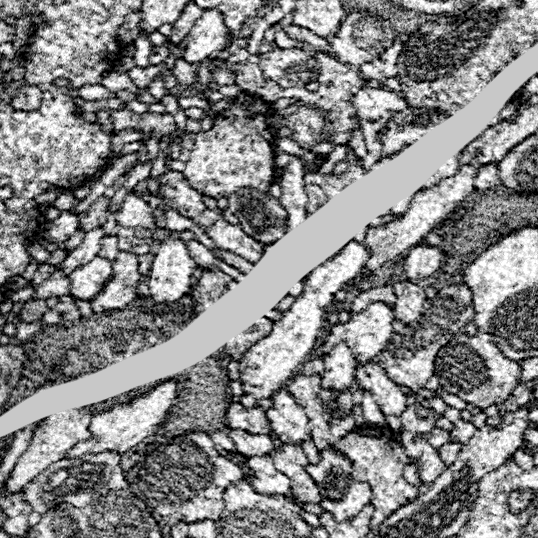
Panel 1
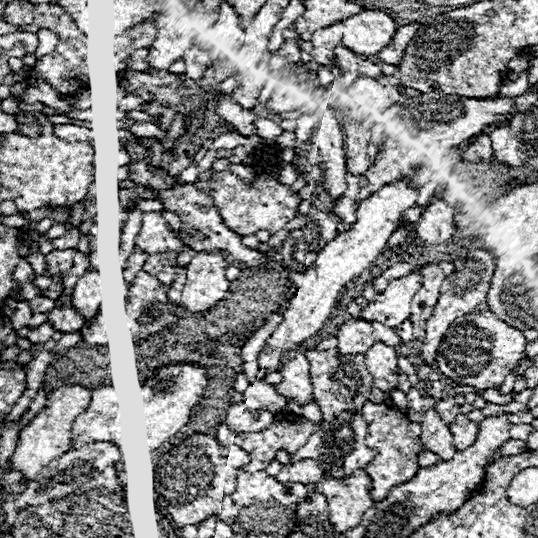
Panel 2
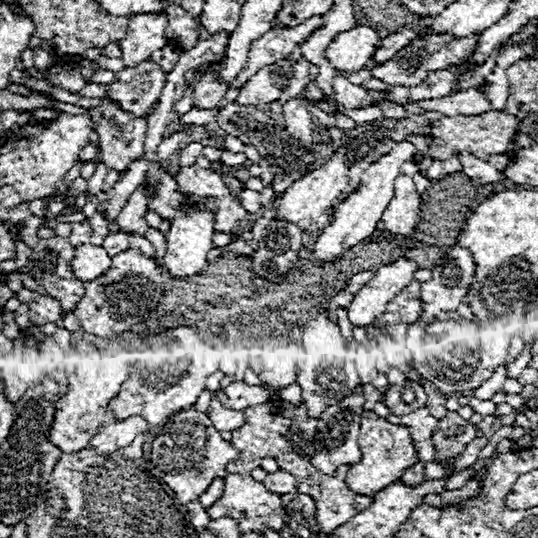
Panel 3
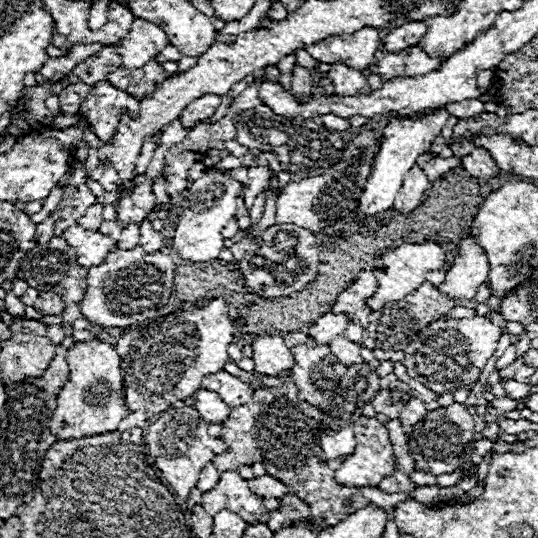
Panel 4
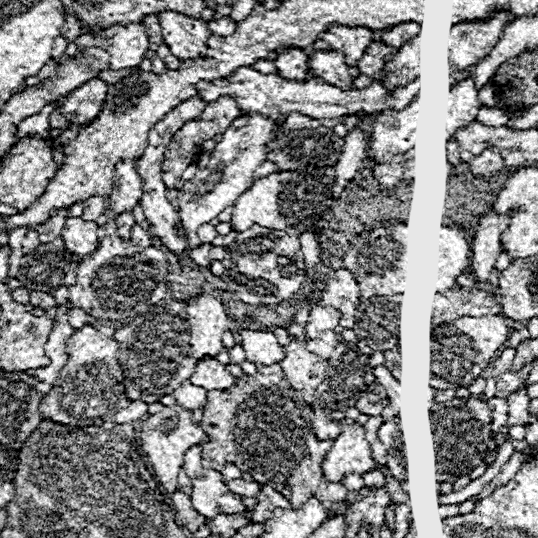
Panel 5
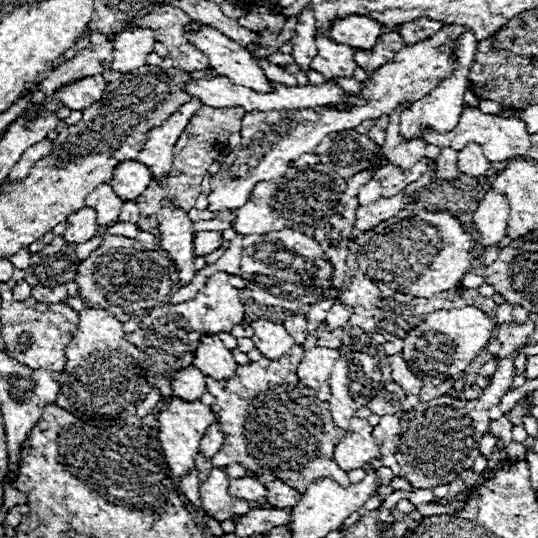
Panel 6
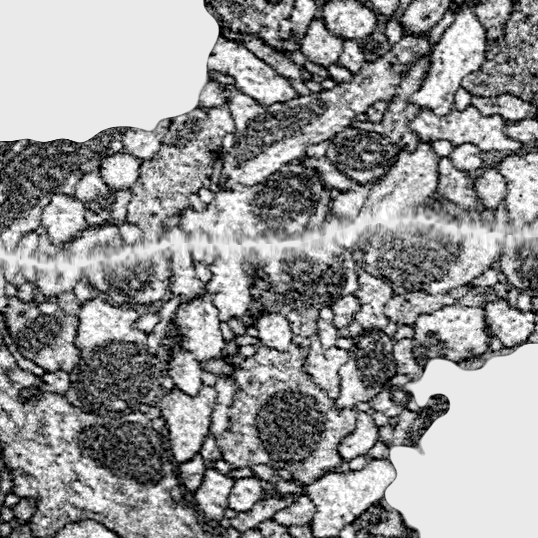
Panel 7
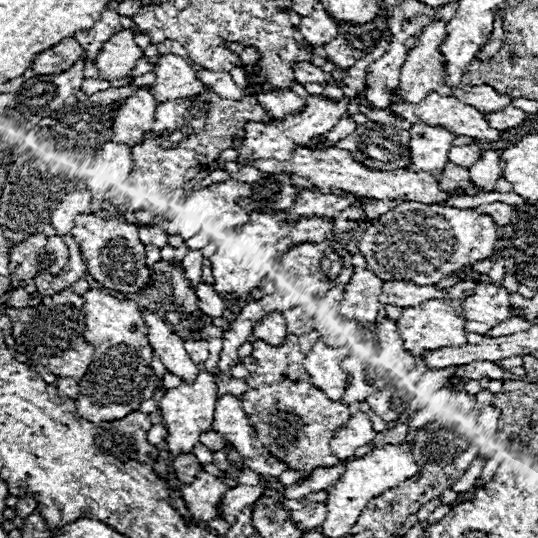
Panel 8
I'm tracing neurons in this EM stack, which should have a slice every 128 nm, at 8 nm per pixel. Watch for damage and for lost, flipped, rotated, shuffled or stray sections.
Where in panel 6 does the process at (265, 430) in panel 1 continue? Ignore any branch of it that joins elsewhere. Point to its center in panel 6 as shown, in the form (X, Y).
(213, 359)

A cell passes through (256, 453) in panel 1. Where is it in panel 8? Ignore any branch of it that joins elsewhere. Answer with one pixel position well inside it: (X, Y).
(171, 347)

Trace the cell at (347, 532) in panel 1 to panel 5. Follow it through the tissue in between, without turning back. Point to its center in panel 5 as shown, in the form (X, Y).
(241, 423)

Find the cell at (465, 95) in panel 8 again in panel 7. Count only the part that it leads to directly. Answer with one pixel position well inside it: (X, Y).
(512, 109)

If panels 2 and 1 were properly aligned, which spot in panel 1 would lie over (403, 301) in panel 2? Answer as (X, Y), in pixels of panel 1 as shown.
(387, 320)

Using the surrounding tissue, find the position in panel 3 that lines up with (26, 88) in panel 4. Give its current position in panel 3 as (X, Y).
(19, 89)

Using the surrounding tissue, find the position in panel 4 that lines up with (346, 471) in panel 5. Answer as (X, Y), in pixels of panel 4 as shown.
(361, 471)

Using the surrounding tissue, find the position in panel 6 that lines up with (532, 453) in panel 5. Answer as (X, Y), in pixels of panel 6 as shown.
(522, 453)

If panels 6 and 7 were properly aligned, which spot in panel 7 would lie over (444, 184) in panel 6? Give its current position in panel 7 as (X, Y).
(438, 185)

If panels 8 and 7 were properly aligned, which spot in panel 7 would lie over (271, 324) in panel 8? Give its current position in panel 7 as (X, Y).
(271, 320)

